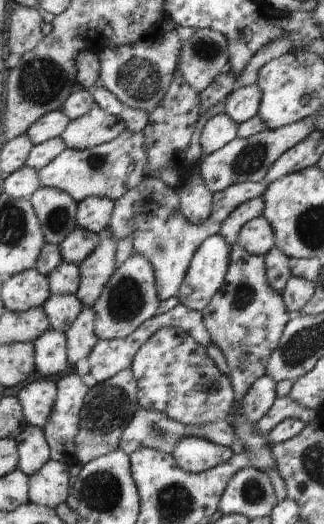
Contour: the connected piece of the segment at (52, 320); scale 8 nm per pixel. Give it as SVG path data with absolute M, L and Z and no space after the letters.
M58 294L50 295L50 298L43 304L48 317L50 328L65 332L69 326L78 318L84 306L76 295Z

